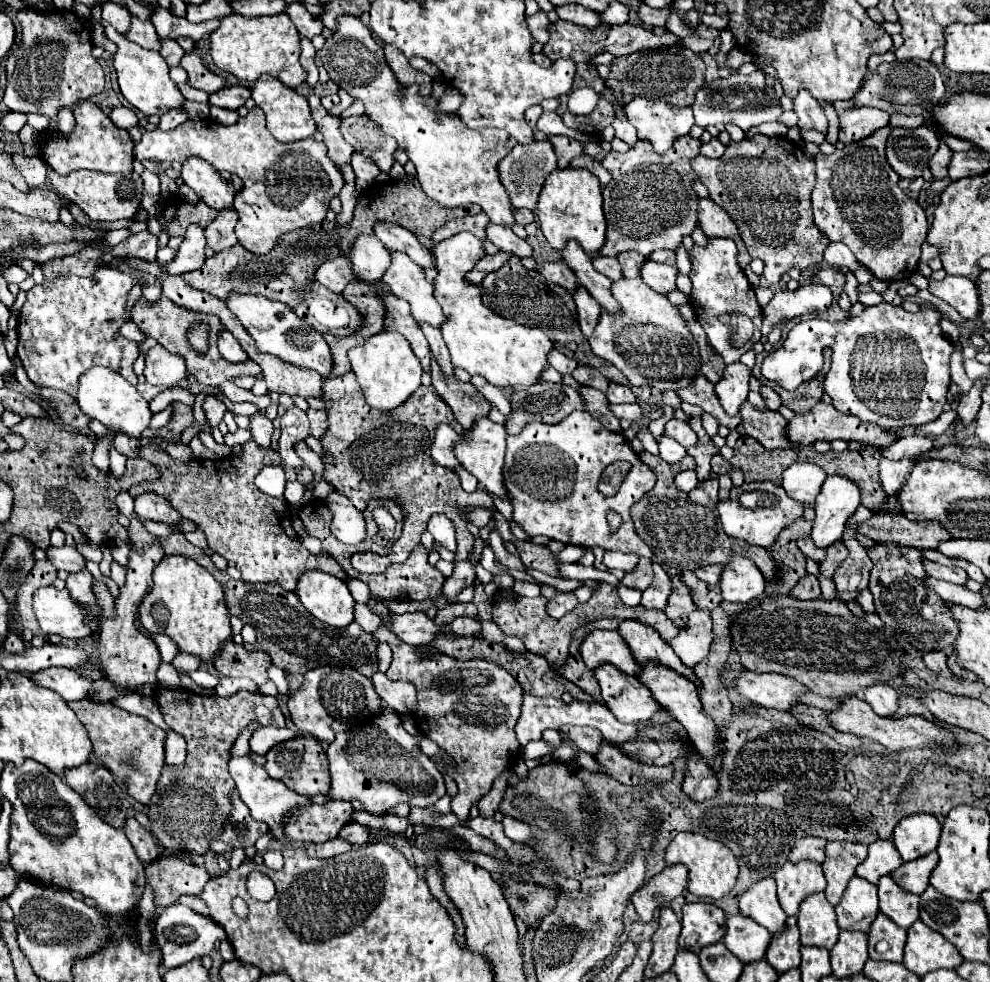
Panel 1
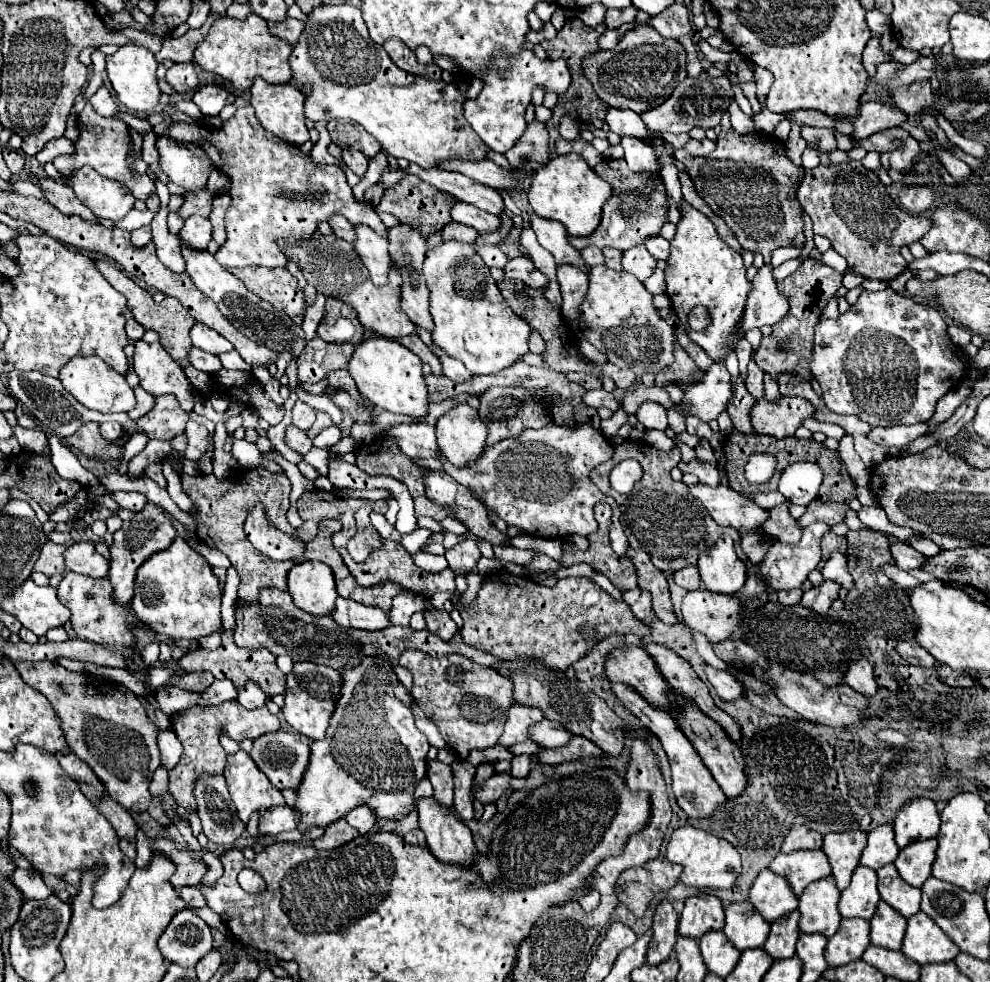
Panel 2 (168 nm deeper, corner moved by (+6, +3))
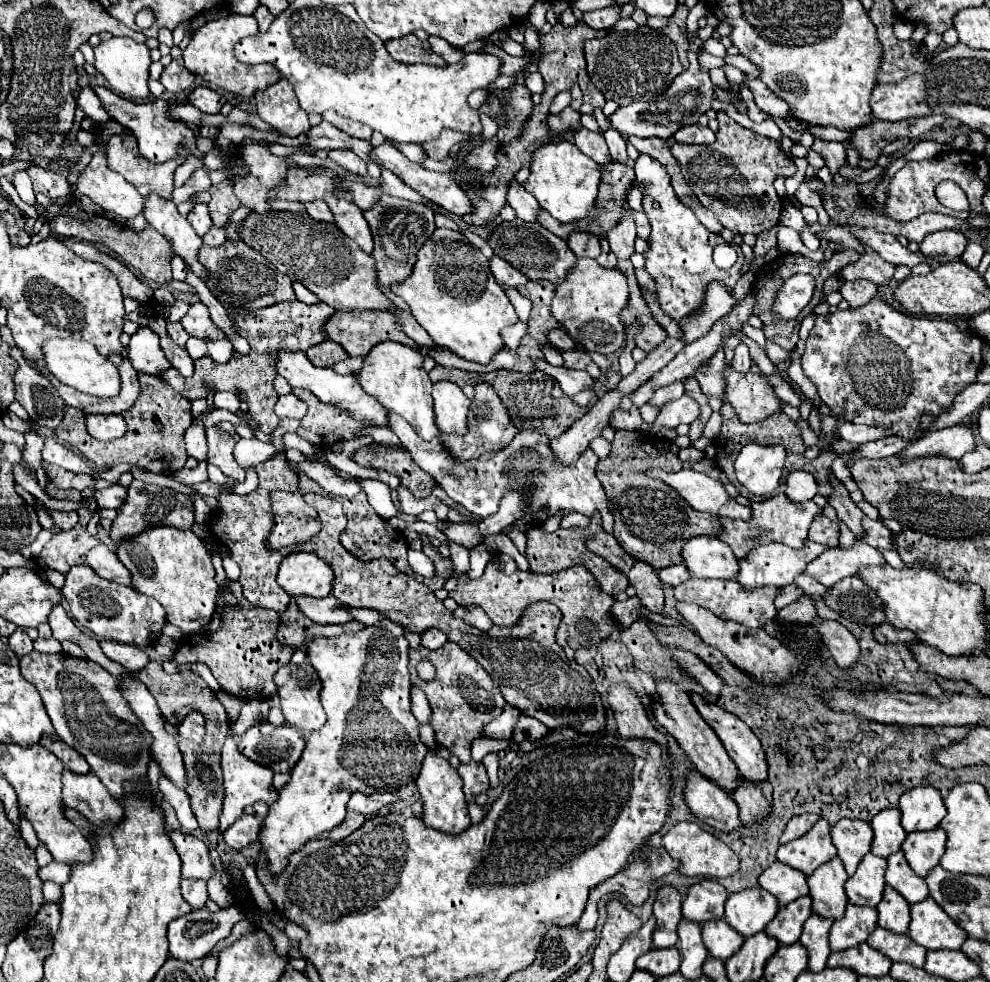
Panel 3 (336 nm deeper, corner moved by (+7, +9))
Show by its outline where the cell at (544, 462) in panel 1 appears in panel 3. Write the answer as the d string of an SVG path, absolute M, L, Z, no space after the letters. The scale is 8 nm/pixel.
M392 413L388 425L390 425L392 433L398 435L398 439L402 441L406 451L412 455L412 459L424 471L428 471L432 477L436 477L438 485L444 487L448 497L454 499L456 503L464 505L470 513L474 513L478 517L496 513L504 493L516 491L524 497L528 513L536 513L540 507L546 507L550 517L554 517L556 513L566 515L570 511L592 517L594 511L600 511L604 531L612 533L614 519L608 509L608 499L594 473L598 455L590 447L578 457L576 463L562 465L550 451L548 437L534 433L536 429L524 429L512 439L510 445L506 445L504 449L500 449L496 453L488 453L488 457L476 457L476 461L456 461L456 459L448 457L448 449L442 447L440 437L434 437L432 441L424 441L412 429L412 425L408 425L408 421L404 421L400 415Z

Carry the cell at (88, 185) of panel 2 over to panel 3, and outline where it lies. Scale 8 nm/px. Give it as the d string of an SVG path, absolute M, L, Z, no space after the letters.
M96 151L92 155L92 161L78 177L76 189L82 195L90 197L104 211L114 211L124 219L142 213L144 207L144 199L140 197L136 187L130 185L116 171L108 169L106 155L102 151Z

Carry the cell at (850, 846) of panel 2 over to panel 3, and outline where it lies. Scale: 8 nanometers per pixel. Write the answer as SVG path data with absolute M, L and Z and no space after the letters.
M844 819L832 827L830 835L832 835L834 847L838 849L838 857L842 859L846 873L852 877L862 857L870 851L870 843L872 843L870 823Z

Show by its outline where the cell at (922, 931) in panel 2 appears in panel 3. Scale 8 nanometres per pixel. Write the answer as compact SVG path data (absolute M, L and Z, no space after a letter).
M926 897L920 903L910 907L912 921L910 921L910 939L928 951L940 949L960 949L960 945L968 939L968 935L932 901Z

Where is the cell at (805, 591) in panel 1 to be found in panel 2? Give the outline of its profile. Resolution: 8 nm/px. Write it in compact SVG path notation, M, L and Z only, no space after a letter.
M805 581L797 591L777 591L777 601L779 601L781 605L795 605L795 603L799 603L801 595L803 595L807 589L811 589L811 587L813 587L811 581Z

